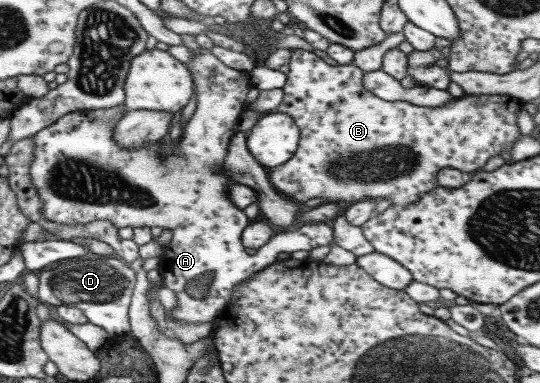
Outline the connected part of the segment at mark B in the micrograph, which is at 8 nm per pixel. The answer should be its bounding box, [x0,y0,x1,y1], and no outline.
[267,51,521,206]

